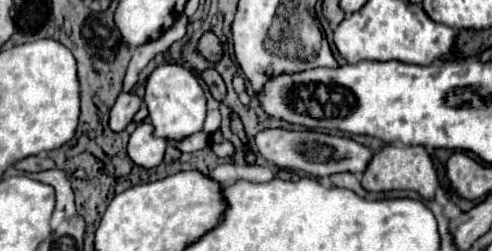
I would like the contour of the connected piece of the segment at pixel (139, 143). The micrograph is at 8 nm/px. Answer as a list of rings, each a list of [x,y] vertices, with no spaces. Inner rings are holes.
[[[141,122],[129,138],[129,158],[143,168],[155,168],[163,162],[167,142],[163,138],[153,136],[153,126],[149,122]]]

